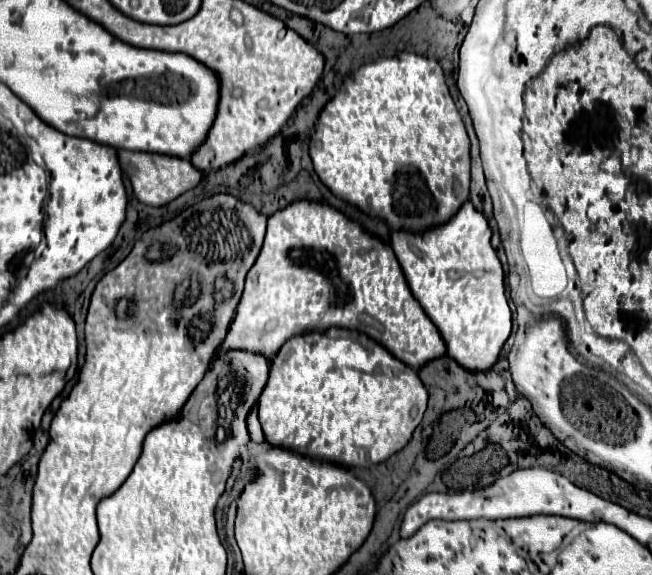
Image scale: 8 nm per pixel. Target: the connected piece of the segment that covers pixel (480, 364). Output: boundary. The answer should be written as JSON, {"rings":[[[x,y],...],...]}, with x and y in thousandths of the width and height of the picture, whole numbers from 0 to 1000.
{"rings":[[[716,346],[716,353],[710,353],[698,377],[692,377],[686,388],[661,395],[649,405],[600,402],[597,423],[618,464],[633,517],[646,527],[652,544],[679,583],[686,597],[686,617],[719,645],[750,642],[762,628],[768,603],[784,579],[784,537],[775,517],[775,475],[759,433],[753,430],[753,395],[744,374]]]}

